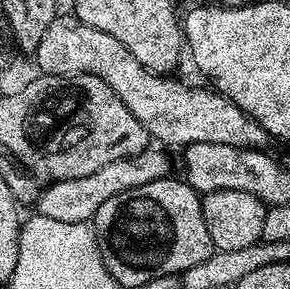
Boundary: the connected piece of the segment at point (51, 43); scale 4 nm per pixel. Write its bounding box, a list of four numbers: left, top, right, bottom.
[36,16,268,148]

